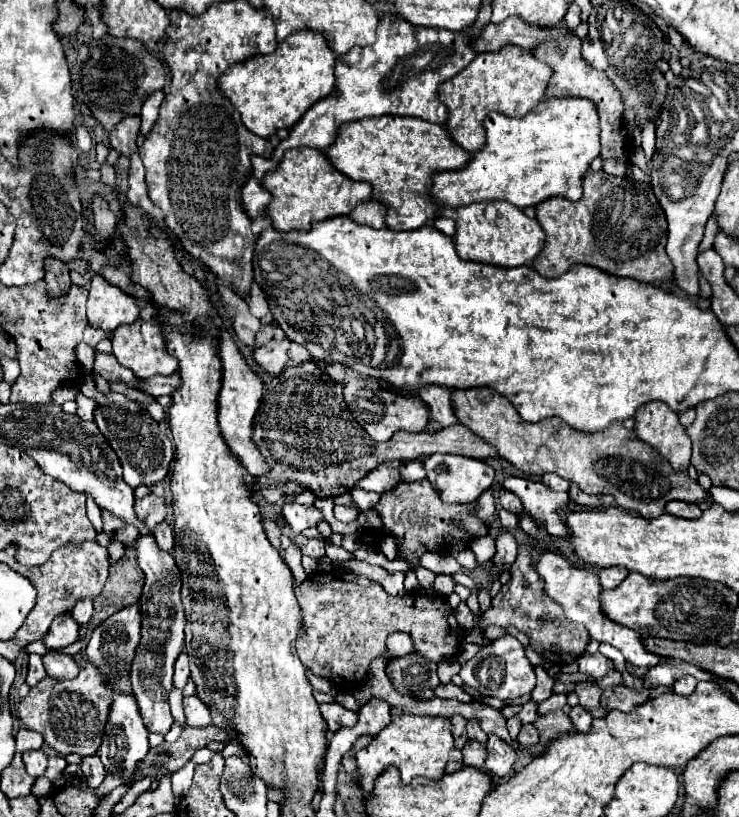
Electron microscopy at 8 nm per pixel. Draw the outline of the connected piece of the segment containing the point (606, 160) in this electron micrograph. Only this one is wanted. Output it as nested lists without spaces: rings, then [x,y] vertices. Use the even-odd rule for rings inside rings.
[[[573,35],[561,37],[561,41],[563,41],[563,45],[567,47],[565,53],[555,51],[555,45],[557,45],[559,41],[555,41],[555,43],[541,43],[539,47],[533,49],[533,55],[535,55],[539,61],[547,63],[547,65],[553,69],[553,77],[551,77],[551,81],[549,81],[549,85],[547,85],[545,97],[583,97],[583,99],[593,101],[595,107],[597,107],[599,125],[601,125],[601,155],[599,155],[599,157],[603,159],[603,171],[609,173],[609,175],[625,175],[625,173],[627,173],[627,165],[629,165],[631,151],[625,149],[625,147],[629,147],[629,143],[627,143],[627,135],[625,135],[625,131],[623,131],[623,111],[625,111],[625,107],[623,107],[623,99],[621,99],[621,95],[619,95],[619,89],[609,81],[609,77],[607,77],[605,71],[593,69],[593,67],[581,57],[581,41],[579,41],[577,37],[573,37]]]

